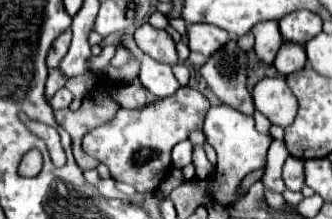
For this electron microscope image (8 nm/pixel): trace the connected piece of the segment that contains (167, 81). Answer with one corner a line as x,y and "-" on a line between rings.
127,34
123,40
123,46
131,46
131,50
137,54
137,58
141,60
141,74
139,80
141,84
155,94
157,98
167,98
171,94
175,94
179,90
179,82
175,80
173,72
169,66
161,64
161,62
153,62
149,56
145,56
133,42
133,36

